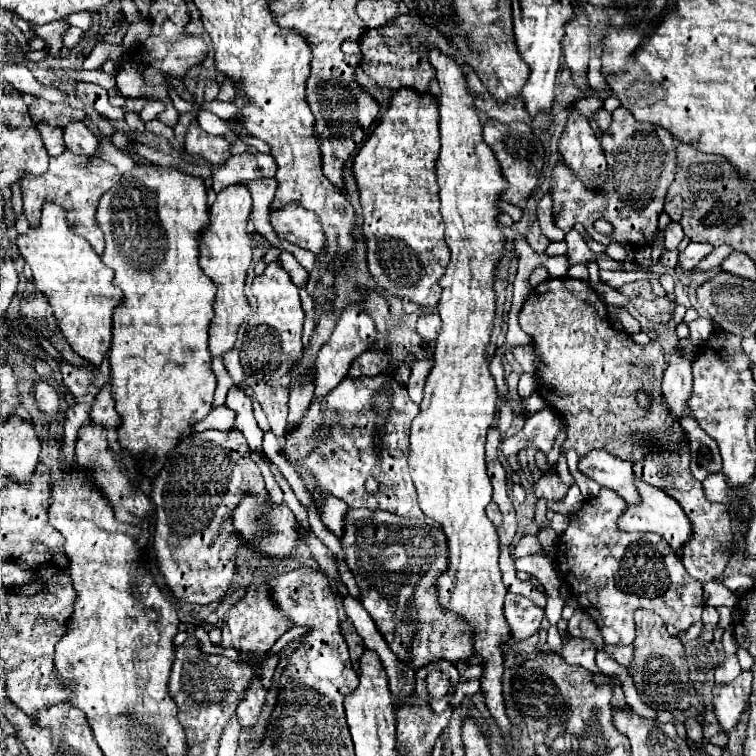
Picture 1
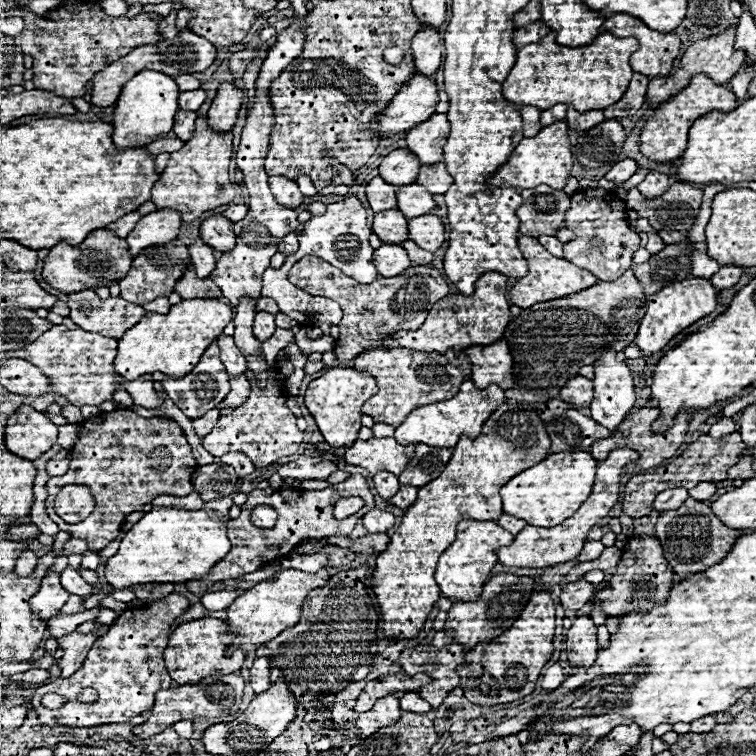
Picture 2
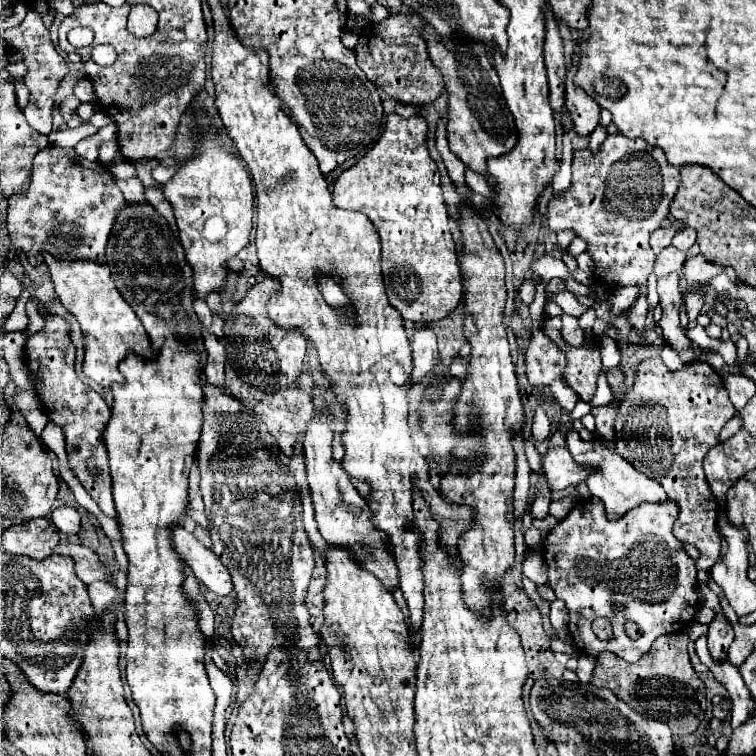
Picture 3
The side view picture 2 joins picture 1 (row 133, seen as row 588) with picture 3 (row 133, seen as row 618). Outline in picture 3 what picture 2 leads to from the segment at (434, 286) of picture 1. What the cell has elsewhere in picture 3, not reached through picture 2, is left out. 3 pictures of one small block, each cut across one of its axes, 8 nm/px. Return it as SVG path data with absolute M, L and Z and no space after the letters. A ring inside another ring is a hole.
M390 114L380 140L354 166L342 170L336 176L332 190L336 208L364 212L374 224L382 244L382 272L388 300L402 314L402 318L410 322L438 322L446 318L464 296L458 254L440 188L440 174L426 148L426 132L428 124L422 116L402 118L398 114Z

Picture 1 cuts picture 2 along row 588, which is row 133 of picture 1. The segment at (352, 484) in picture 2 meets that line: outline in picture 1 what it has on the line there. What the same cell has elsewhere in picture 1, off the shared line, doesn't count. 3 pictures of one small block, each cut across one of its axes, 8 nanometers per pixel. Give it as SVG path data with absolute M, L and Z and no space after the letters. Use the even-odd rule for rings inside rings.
M198 120L190 122L188 128L188 136L186 136L186 152L188 154L200 154L204 156L210 164L222 164L226 162L226 158L230 158L230 150L228 150L228 142L224 136L212 136L206 134L200 126Z

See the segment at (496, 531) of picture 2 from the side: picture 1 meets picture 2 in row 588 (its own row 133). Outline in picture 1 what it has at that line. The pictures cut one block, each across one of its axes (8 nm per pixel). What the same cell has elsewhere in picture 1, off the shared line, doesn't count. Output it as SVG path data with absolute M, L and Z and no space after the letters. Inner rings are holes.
M438 50L430 52L430 62L436 68L436 78L442 88L440 98L440 156L436 164L438 184L440 184L440 202L442 202L442 218L446 224L446 244L450 248L450 262L446 266L444 276L440 278L442 296L438 302L438 314L442 318L442 328L436 338L434 348L434 364L426 378L424 386L424 398L420 402L420 414L414 418L410 428L410 452L408 452L408 466L414 480L414 486L418 490L418 504L420 510L440 524L440 530L446 536L448 542L448 568L438 576L436 590L438 590L438 604L446 608L446 612L452 612L458 616L458 620L466 622L472 630L472 646L474 654L482 658L482 676L480 676L480 692L484 694L484 704L490 710L492 718L496 720L500 732L504 738L510 738L510 720L504 712L504 698L502 698L502 674L504 674L504 658L506 652L502 646L508 644L510 626L504 616L504 596L506 586L502 584L502 574L498 568L498 534L494 524L486 516L486 506L492 500L492 484L486 474L486 460L484 460L484 444L486 444L486 432L494 424L496 416L496 384L490 376L488 364L486 364L486 344L490 342L492 326L494 326L494 274L498 260L504 250L504 236L502 228L496 220L500 214L498 200L500 192L506 188L506 180L502 178L498 170L498 160L490 152L490 148L482 140L482 124L478 120L478 112L472 104L472 96L468 88L464 86L464 74L456 66L456 62L448 56L442 56Z

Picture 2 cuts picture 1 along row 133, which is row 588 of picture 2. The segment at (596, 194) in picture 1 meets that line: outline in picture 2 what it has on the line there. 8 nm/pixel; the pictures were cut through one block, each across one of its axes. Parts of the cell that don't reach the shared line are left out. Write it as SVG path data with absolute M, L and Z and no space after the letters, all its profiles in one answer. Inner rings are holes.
M636 536L622 548L622 558L618 562L616 574L610 578L608 586L596 594L602 610L608 616L624 616L634 610L650 610L648 604L664 604L670 590L670 580L674 570L662 556L662 544L654 536Z

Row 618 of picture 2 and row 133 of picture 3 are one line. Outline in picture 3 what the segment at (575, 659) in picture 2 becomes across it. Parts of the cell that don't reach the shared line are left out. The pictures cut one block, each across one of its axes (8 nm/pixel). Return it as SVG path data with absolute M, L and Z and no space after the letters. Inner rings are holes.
M574 54L572 70L566 76L566 108L574 122L574 132L580 138L588 138L600 120L598 102L574 84L574 68L578 66L578 54Z

